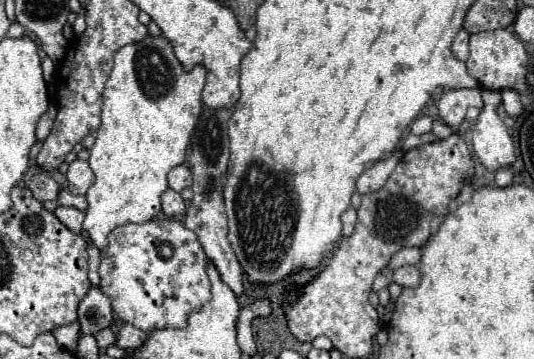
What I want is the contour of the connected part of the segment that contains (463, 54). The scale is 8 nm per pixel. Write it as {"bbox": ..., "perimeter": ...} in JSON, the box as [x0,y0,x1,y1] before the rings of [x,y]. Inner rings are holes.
{"bbox":[451,30,469,62],"perimeter":[[[461,30],[461,32],[455,36],[451,50],[453,50],[453,56],[455,56],[457,60],[463,60],[463,62],[467,60],[467,56],[469,56],[469,34],[467,34],[465,30]]]}

